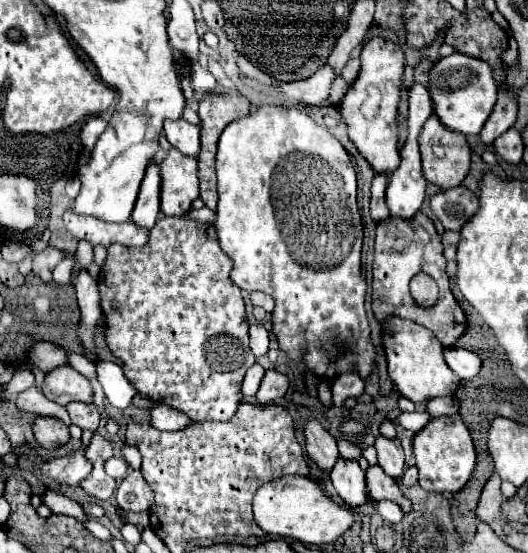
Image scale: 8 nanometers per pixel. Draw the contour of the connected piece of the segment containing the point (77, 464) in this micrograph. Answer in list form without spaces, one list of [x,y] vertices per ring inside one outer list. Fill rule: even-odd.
[[[83,431],[83,437],[81,437],[83,449],[77,449],[63,457],[53,457],[49,461],[43,461],[41,465],[35,467],[35,471],[51,477],[59,485],[77,487],[85,477],[89,477],[89,471],[91,471],[91,461],[85,457],[85,449],[89,447],[91,437],[93,437],[91,431]]]

